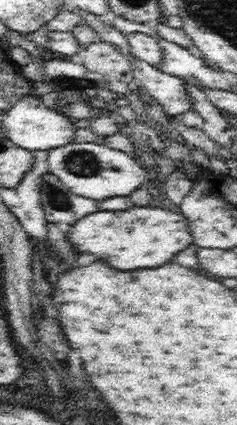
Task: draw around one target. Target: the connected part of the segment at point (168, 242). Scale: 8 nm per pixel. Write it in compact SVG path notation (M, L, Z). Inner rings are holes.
M154 205L130 210L99 210L67 227L70 243L80 252L96 254L118 270L156 268L170 262L178 252L192 244L192 229L183 213Z

